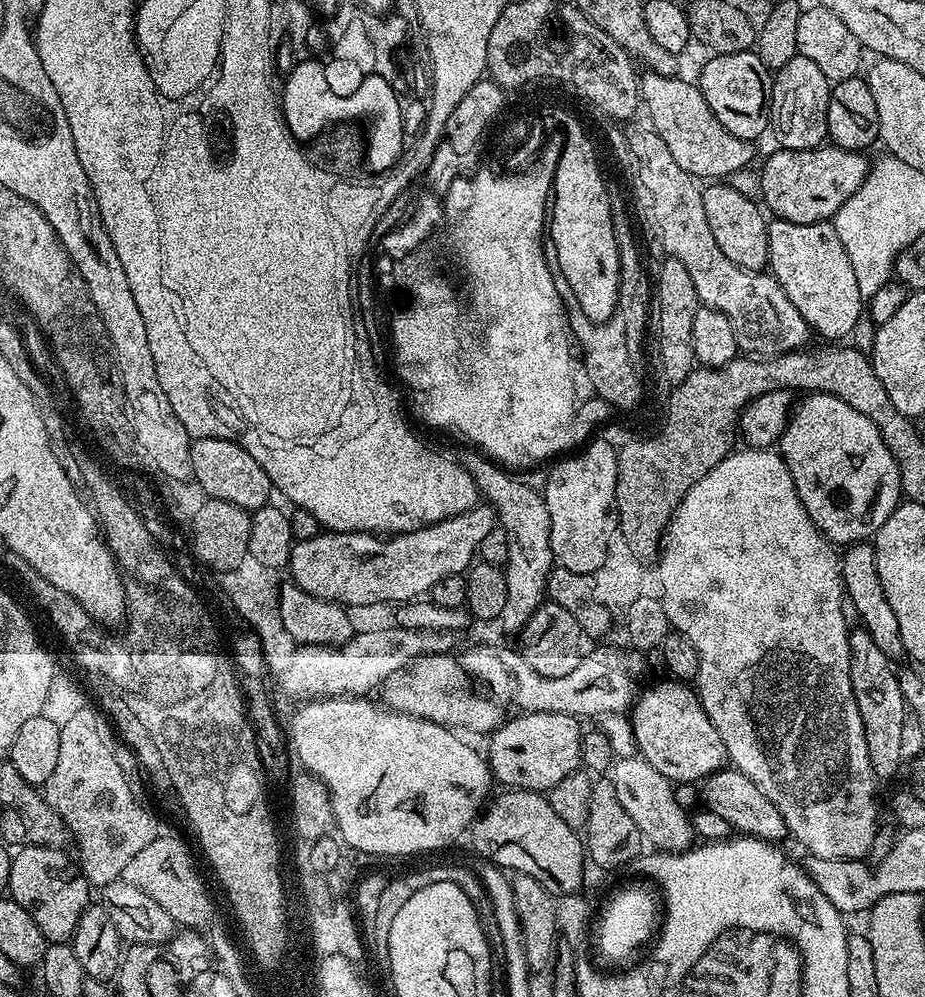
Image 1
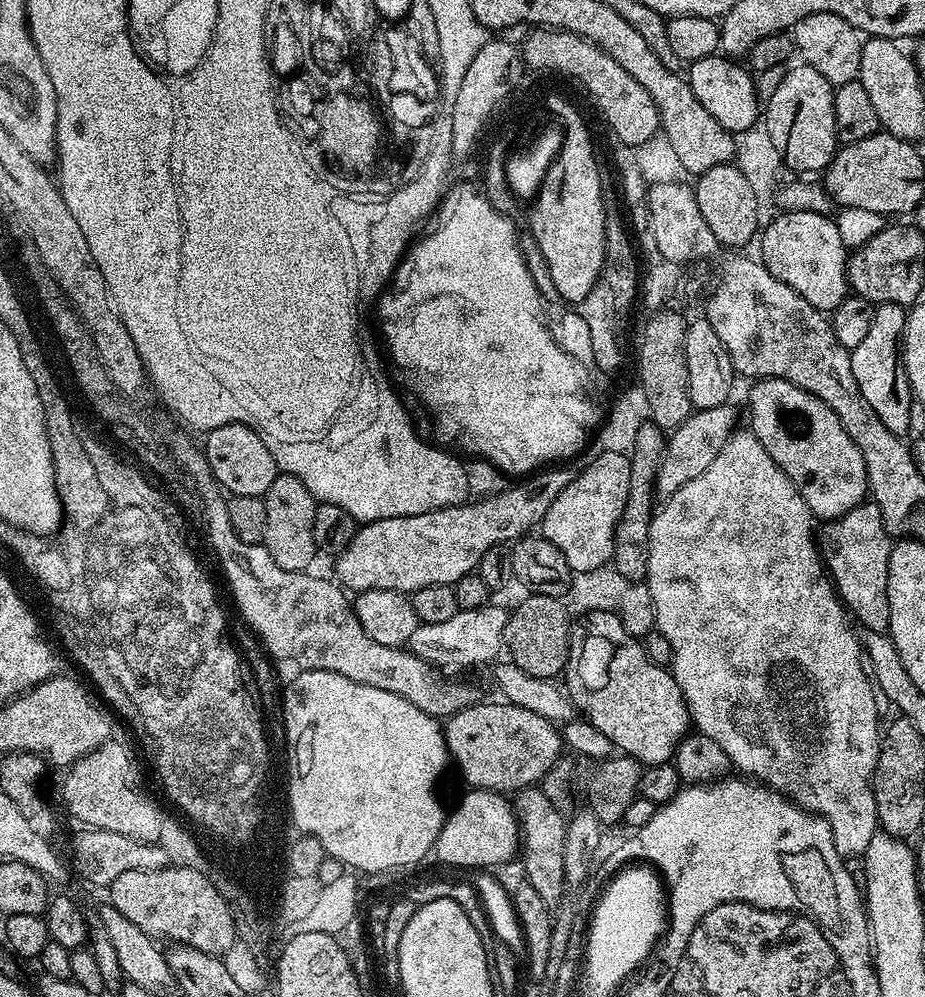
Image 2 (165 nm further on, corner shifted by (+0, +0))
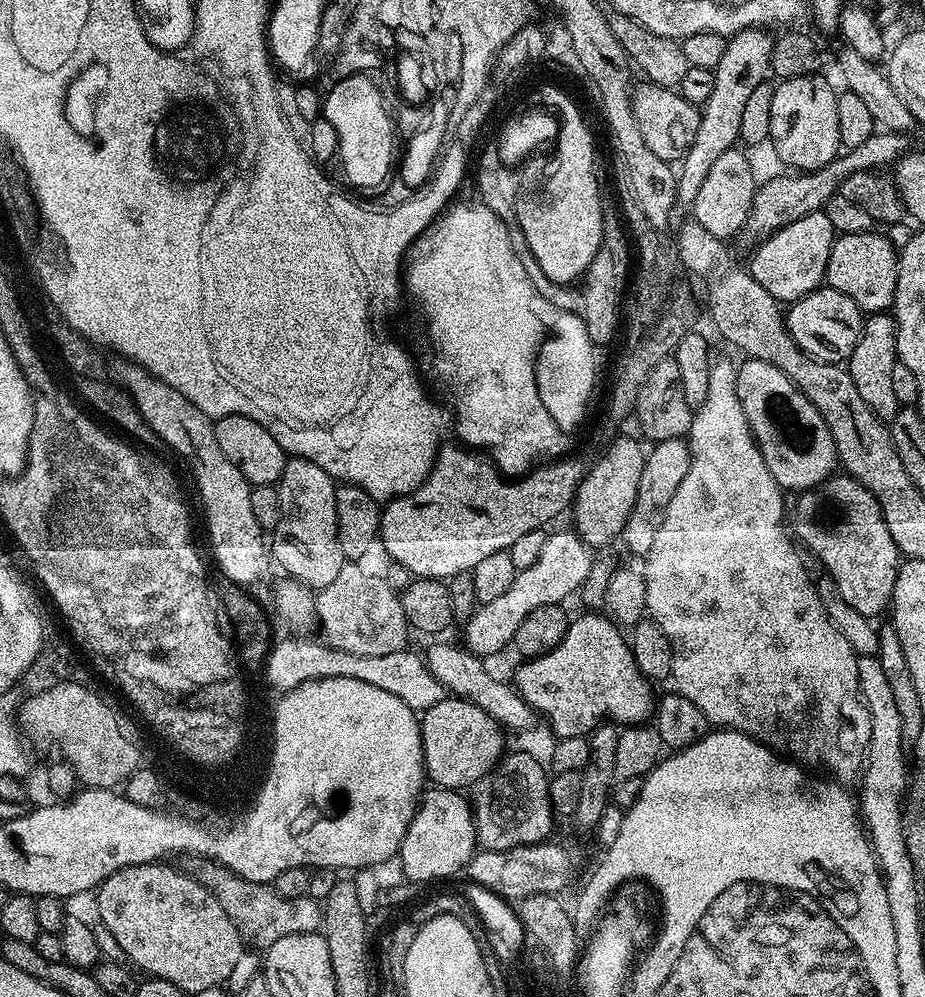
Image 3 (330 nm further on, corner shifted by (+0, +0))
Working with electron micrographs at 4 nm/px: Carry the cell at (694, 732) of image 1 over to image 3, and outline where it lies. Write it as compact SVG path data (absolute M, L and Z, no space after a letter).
M588 610L571 621L558 646L545 656L534 656L523 661L524 665L516 672L514 687L522 699L536 711L552 727L553 737L588 736L592 729L609 720L620 726L640 726L644 720L653 715L654 695L653 685L648 677L638 670L634 662L634 654L619 627L607 615L596 610Z

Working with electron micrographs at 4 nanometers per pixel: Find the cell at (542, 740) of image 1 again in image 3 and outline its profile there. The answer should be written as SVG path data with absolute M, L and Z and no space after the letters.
M443 698L419 717L425 777L435 787L471 789L505 755L505 729L469 700Z

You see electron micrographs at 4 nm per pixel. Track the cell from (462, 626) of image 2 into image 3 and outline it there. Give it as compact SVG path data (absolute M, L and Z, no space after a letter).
M575 531L551 532L544 537L544 545L540 556L531 568L519 569L510 585L510 590L502 594L494 602L479 605L470 619L463 625L463 647L473 656L489 658L495 652L500 652L504 647L512 644L518 626L522 626L526 614L530 610L538 610L538 606L551 604L563 605L567 596L575 597L580 587L586 582L586 574L590 574L594 563L593 549L585 544Z

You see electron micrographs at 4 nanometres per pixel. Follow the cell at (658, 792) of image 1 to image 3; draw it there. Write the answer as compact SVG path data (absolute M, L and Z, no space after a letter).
M432 644L428 648L428 653L424 652L422 657L429 671L453 697L477 704L505 729L528 732L536 723L538 724L536 711L522 699L511 683L503 684L502 681L496 680L495 674L484 665L487 663L481 657L473 656L463 647L455 648L452 644Z

